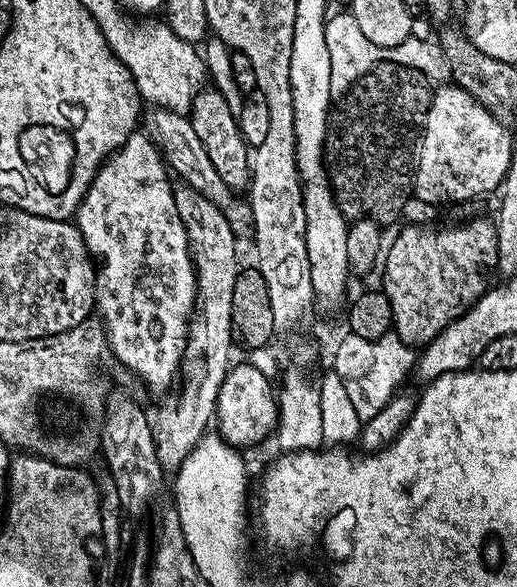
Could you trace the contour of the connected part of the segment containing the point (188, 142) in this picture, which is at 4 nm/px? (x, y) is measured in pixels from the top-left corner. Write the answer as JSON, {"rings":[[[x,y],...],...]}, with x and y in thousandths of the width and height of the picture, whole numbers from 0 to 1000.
{"rings":[[[298,182],[280,194],[279,220],[309,249],[323,283],[338,296],[342,296],[340,293],[352,295],[354,310],[375,322],[389,324],[402,339],[410,339],[410,346],[418,346],[429,354],[455,404],[482,405],[491,395],[491,375],[482,348],[474,341],[458,342],[453,337],[458,334],[439,322],[437,313],[426,305],[426,298],[418,298],[418,284],[410,284],[410,271],[402,271],[402,257],[395,257],[395,244],[387,244],[387,235],[379,232],[379,221],[371,218],[366,198],[337,194],[329,186]]]}

